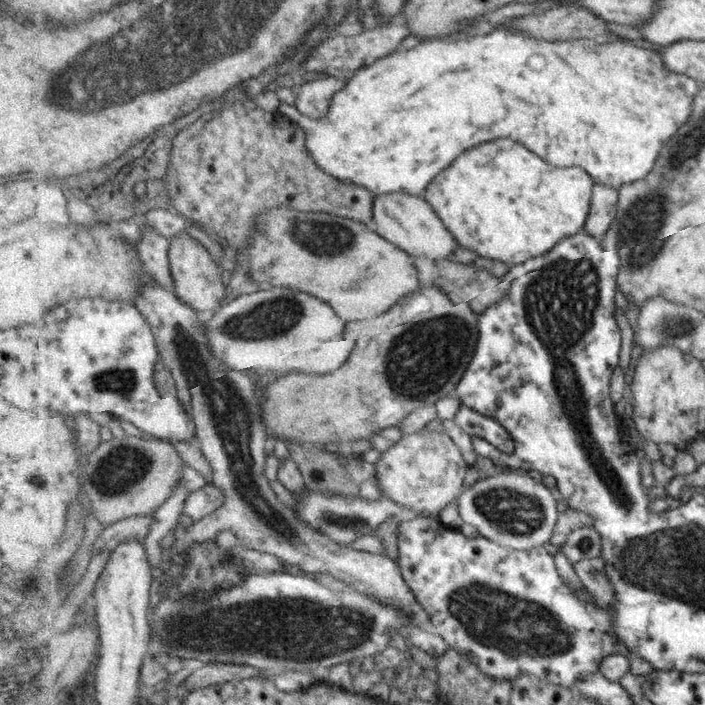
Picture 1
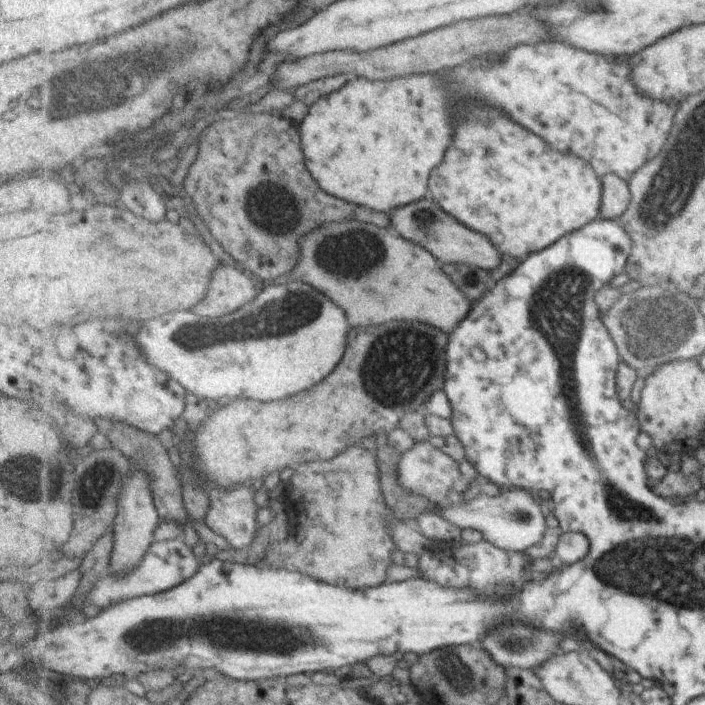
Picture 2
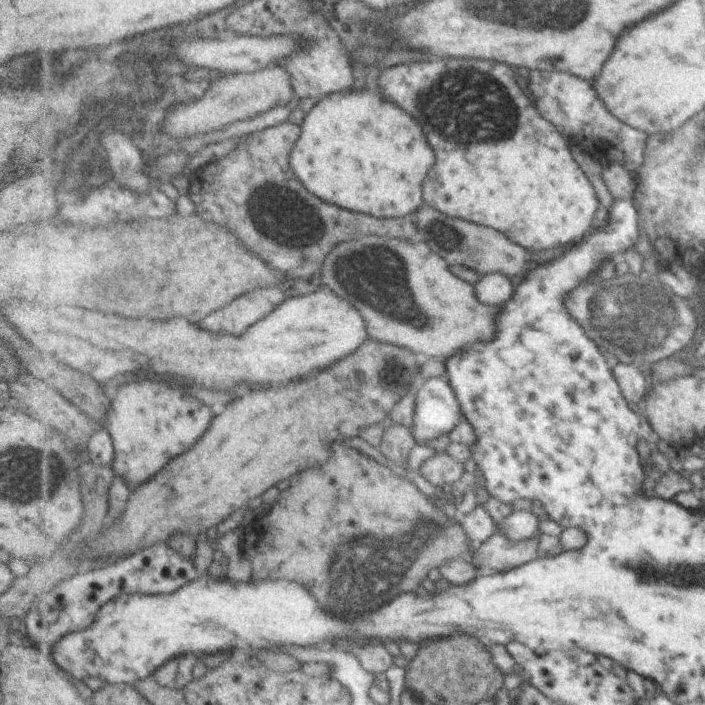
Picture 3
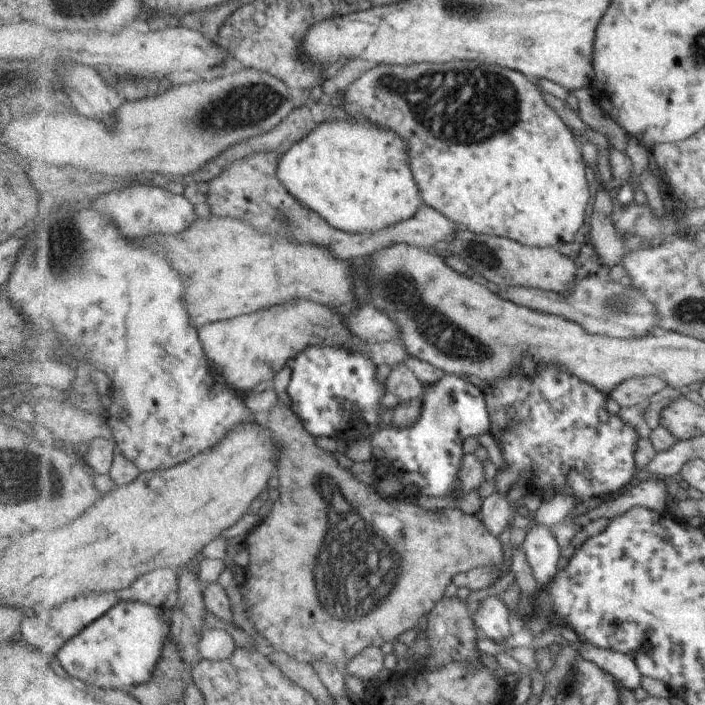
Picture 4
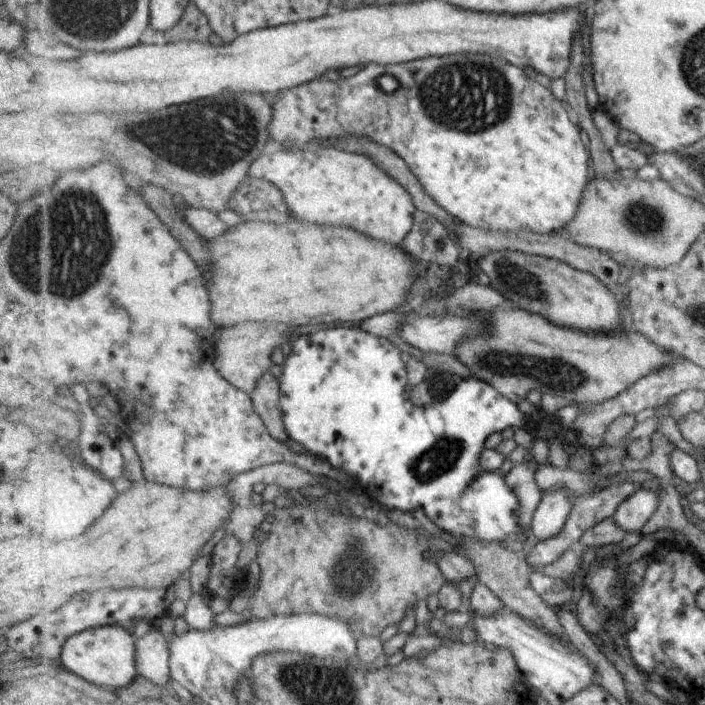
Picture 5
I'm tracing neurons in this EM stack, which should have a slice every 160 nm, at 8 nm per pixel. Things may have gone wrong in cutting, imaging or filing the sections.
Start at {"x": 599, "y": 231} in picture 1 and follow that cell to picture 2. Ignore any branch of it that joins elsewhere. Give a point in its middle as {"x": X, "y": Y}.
{"x": 617, "y": 191}

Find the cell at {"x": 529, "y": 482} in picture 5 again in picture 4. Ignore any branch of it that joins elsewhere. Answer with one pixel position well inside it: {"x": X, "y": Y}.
{"x": 496, "y": 512}

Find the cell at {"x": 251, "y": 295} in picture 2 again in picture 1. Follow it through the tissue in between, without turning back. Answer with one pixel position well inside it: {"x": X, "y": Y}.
{"x": 198, "y": 279}

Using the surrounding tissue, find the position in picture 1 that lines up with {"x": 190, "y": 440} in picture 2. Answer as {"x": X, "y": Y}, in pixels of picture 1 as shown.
{"x": 196, "y": 438}

